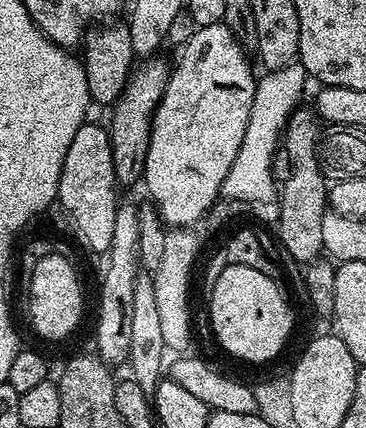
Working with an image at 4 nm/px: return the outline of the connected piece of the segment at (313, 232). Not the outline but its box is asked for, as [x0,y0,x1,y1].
[275,107,329,263]

